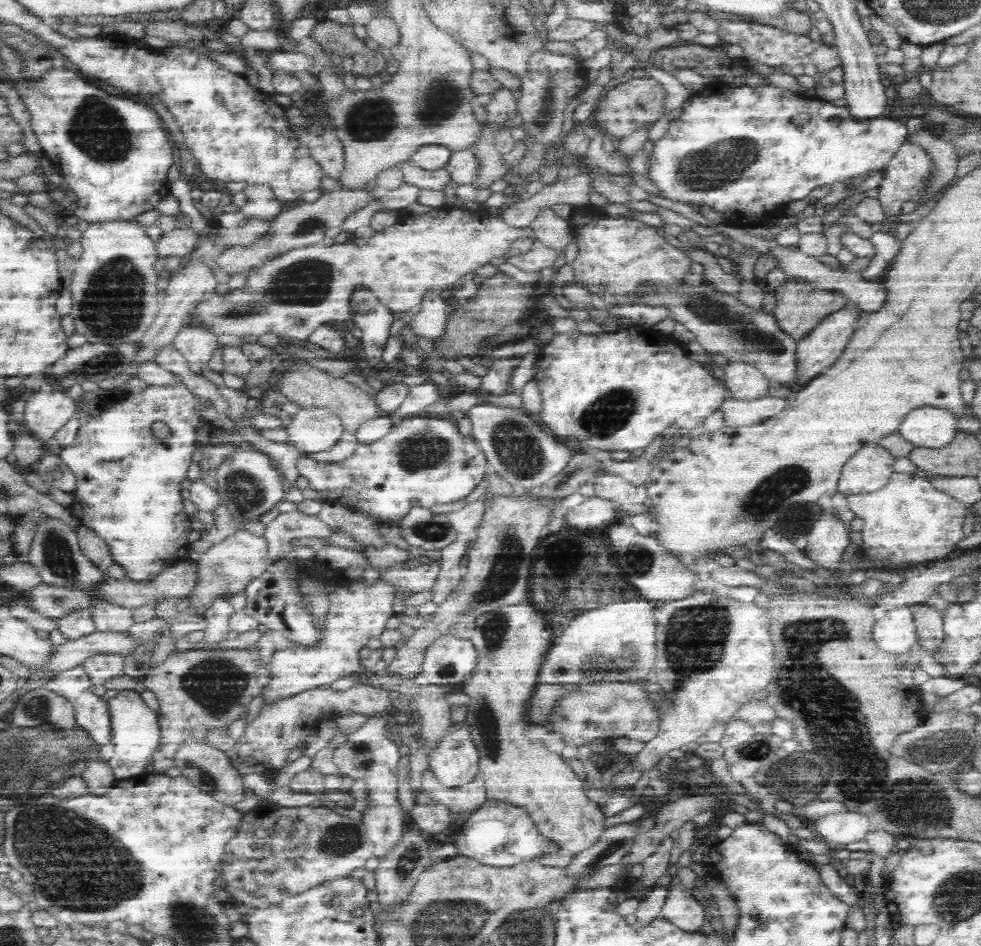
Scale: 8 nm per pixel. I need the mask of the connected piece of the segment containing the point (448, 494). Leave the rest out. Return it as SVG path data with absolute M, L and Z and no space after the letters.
M418 416L393 425L390 432L373 443L358 443L354 452L335 463L318 463L310 457L298 460L297 469L310 490L314 490L324 502L343 504L354 512L361 512L381 523L393 523L404 518L414 505L434 508L438 504L450 504L468 496L483 480L489 469L485 456L474 438L460 436L457 426L448 419Z

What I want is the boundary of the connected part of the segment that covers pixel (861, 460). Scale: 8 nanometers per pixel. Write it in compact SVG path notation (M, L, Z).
M868 444L844 463L835 490L847 497L874 492L886 486L893 462L886 449Z

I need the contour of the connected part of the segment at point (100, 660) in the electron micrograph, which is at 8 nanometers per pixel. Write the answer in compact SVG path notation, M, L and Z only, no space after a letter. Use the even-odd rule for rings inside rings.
M114 653L94 654L82 666L92 685L104 685L110 680L122 678L124 659Z

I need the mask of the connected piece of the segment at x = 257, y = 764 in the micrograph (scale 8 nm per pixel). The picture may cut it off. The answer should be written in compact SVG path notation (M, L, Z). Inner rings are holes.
M361 679L347 690L314 688L284 702L262 707L253 722L246 725L244 735L237 740L237 744L226 753L242 776L251 772L271 776L288 763L286 759L290 752L298 748L311 733L310 729L320 715L335 715L345 710L354 710L369 717L386 716L391 700L388 689L370 686Z

